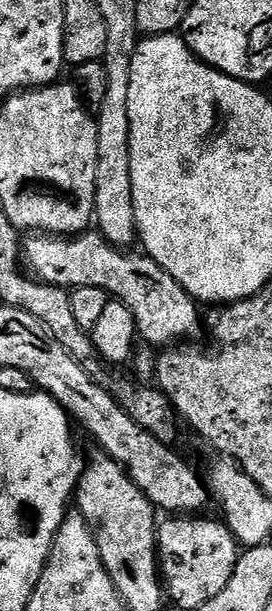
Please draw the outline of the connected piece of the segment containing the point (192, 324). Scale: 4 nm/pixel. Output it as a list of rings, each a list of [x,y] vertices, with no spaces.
[[[85,230],[75,236],[32,234],[22,244],[22,264],[27,275],[41,284],[71,290],[82,286],[103,288],[113,300],[122,301],[134,314],[136,334],[141,341],[164,350],[181,342],[192,342],[200,332],[197,301],[158,262],[146,254],[135,256],[132,250],[121,250],[101,232]]]

